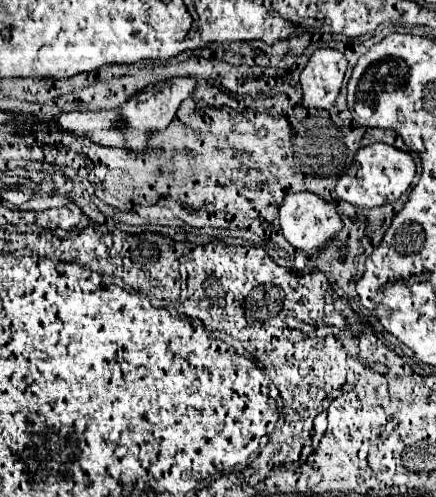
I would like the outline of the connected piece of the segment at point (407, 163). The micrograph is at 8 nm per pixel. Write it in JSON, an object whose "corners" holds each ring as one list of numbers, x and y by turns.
{"corners":[[375,142,361,148,355,154,355,162,351,162,349,170,337,182,337,196,341,200,351,202,359,208,375,208,389,202,395,202,413,182,415,176,415,162,409,152,389,146,385,142]]}

